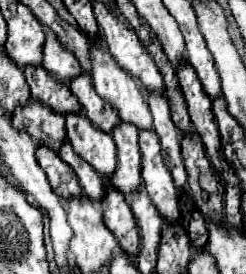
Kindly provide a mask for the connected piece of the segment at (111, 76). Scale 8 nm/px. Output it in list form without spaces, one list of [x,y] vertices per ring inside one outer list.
[[[102,38],[90,44],[90,60],[92,60],[92,84],[98,96],[118,112],[124,124],[132,124],[138,130],[152,130],[154,126],[148,110],[148,102],[144,98],[146,94],[138,88],[138,84],[134,84],[134,80],[130,80],[130,76],[126,76],[126,72],[118,72],[118,64],[110,60],[110,52],[106,52],[106,44],[102,44]]]

